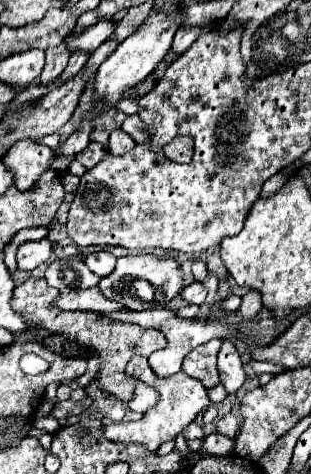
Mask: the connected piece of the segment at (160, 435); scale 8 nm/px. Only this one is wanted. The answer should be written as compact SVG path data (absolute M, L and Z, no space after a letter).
M134 355L128 361L128 365L126 365L124 371L126 371L126 375L136 377L138 381L154 387L160 397L158 397L156 405L152 409L148 409L140 421L134 421L134 423L120 421L120 423L106 425L104 433L112 441L142 443L142 445L148 445L150 449L158 449L164 441L168 441L170 437L176 437L178 433L182 433L198 417L198 413L204 411L204 409L208 409L208 405L210 405L206 389L204 389L204 385L198 379L186 375L184 371L178 371L178 373L174 373L170 377L156 377L154 371L152 371L152 367L150 367L150 363L148 363L148 357L144 357L144 355Z

